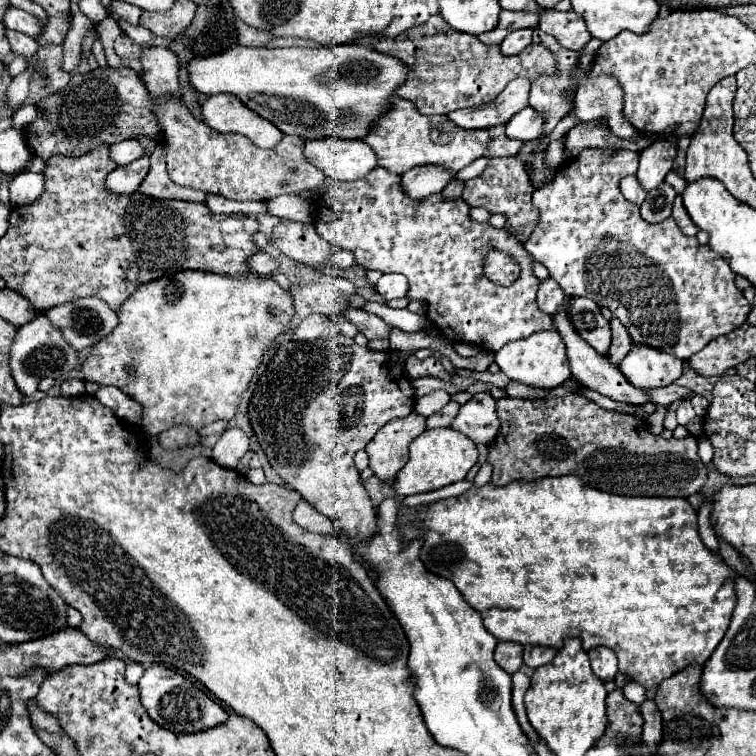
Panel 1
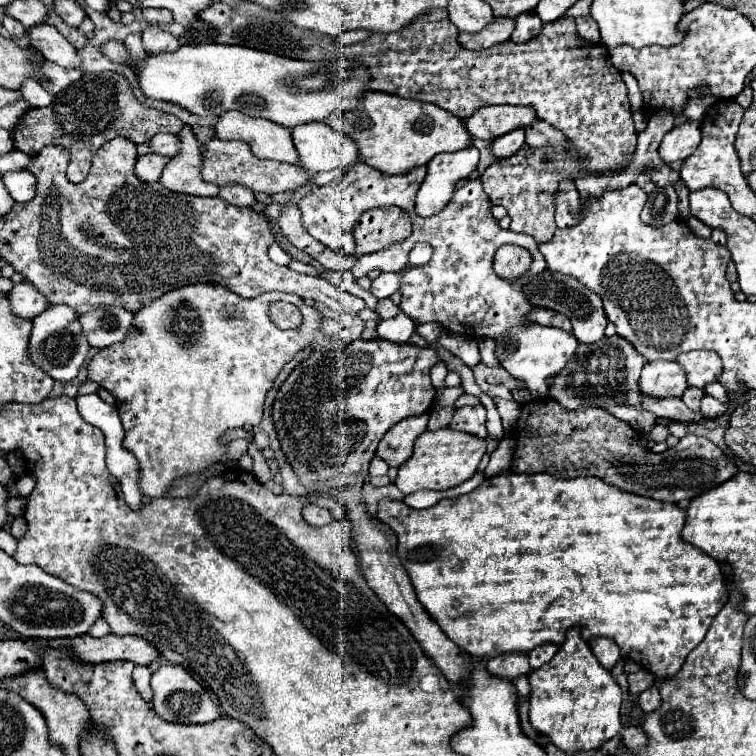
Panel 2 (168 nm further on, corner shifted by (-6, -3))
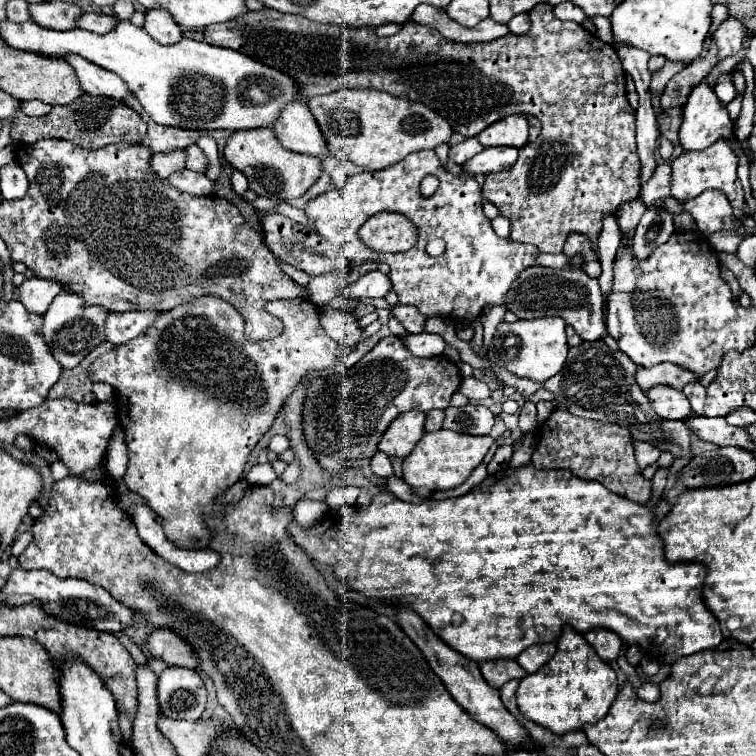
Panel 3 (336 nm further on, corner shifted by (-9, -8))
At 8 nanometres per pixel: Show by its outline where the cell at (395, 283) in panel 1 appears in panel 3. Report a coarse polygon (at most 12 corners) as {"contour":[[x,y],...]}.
{"contour":[[369,271],[345,287],[357,299],[385,299],[389,275]]}

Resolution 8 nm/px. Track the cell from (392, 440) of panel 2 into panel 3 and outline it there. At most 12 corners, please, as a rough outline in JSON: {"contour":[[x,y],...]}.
{"contour":[[407,411],[391,423],[379,451],[405,459],[425,435],[425,413]]}

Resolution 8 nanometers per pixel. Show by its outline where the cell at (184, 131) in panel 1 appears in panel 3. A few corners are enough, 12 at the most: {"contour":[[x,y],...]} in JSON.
{"contour":[[147,11],[143,29],[161,45],[183,39],[167,11]]}

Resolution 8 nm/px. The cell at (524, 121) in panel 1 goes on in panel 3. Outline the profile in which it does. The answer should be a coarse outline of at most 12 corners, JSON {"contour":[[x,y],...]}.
{"contour":[[487,147],[463,165],[469,175],[489,175],[517,161],[515,147]]}

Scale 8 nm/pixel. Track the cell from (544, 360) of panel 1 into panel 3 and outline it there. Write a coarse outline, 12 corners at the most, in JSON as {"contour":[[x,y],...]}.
{"contour":[[559,317],[501,323],[491,363],[545,383],[567,361]]}

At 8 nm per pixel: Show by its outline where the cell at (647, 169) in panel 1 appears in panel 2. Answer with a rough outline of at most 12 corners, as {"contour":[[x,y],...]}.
{"contour":[[700,120],[674,126],[660,144],[666,164],[688,158],[700,144]]}

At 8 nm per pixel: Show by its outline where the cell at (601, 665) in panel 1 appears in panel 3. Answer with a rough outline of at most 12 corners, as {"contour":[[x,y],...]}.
{"contour":[[587,631],[585,639],[607,663],[617,661],[623,641],[613,631]]}

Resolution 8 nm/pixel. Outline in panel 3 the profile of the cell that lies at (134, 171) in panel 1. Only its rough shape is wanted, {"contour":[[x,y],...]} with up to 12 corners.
{"contour":[[183,149],[155,153],[151,169],[161,179],[185,167]]}

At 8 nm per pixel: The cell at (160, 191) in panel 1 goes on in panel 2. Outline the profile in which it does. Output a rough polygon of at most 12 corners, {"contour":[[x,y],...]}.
{"contour":[[192,130],[180,134],[182,152],[160,184],[192,196],[218,196],[200,174],[202,154]]}

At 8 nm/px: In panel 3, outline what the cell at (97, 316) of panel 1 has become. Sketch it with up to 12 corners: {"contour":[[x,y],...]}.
{"contour":[[155,311],[109,313],[105,341],[113,345],[139,337]]}

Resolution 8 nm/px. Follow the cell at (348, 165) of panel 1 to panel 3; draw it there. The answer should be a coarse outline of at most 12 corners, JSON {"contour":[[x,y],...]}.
{"contour":[[305,101],[289,103],[273,131],[289,151],[333,155]]}

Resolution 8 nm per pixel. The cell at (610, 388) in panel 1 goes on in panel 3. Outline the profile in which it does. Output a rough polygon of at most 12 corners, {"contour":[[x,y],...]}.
{"contour":[[689,415],[687,427],[719,447],[753,451],[745,429],[723,417]]}

